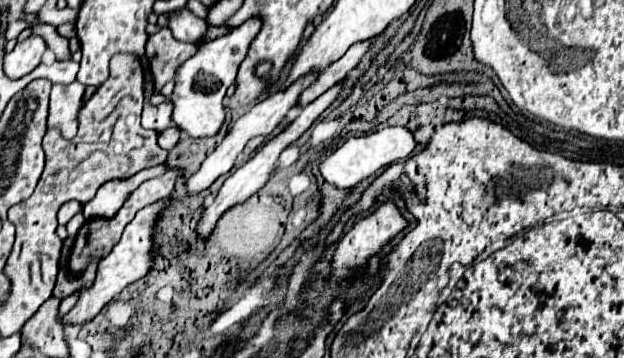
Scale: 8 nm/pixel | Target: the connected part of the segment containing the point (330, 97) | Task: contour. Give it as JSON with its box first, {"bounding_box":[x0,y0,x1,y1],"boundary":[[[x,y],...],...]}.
{"bounding_box":[198,81,344,237],"boundary":[[[338,81],[338,83],[332,85],[326,93],[322,93],[322,95],[316,97],[312,103],[308,103],[308,105],[302,109],[302,113],[298,115],[298,119],[294,119],[286,129],[282,129],[282,131],[280,131],[276,137],[272,137],[264,147],[260,147],[258,153],[256,153],[250,161],[246,161],[246,163],[244,163],[242,167],[238,167],[232,175],[228,175],[228,179],[226,179],[224,185],[220,187],[220,191],[218,191],[214,203],[204,211],[204,217],[202,217],[200,225],[198,225],[198,233],[200,233],[202,237],[208,237],[208,235],[212,233],[212,229],[214,229],[214,225],[216,225],[216,221],[218,221],[218,215],[222,215],[222,213],[224,213],[226,209],[230,209],[232,205],[238,205],[238,203],[246,201],[248,197],[252,197],[256,191],[260,191],[260,189],[270,181],[270,177],[272,177],[272,173],[274,173],[274,165],[276,165],[280,153],[282,153],[290,143],[294,143],[298,137],[302,137],[302,135],[310,129],[310,125],[338,99],[338,95],[342,93],[342,89],[344,89],[344,83]]]}

